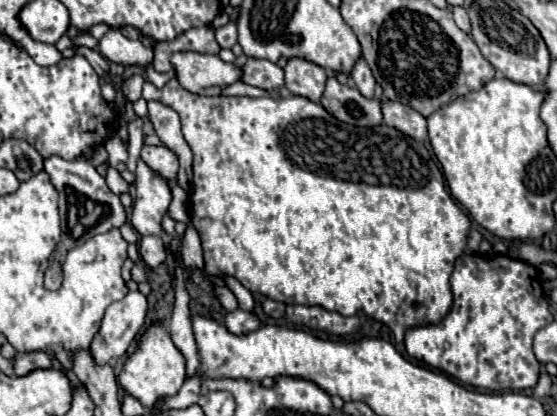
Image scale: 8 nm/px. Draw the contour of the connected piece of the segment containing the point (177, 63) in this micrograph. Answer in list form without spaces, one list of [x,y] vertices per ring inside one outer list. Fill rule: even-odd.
[[[176,52],[170,56],[170,64],[176,70],[180,86],[192,94],[218,96],[222,88],[240,80],[242,70],[234,64],[226,64],[220,56],[208,56],[198,52]]]

